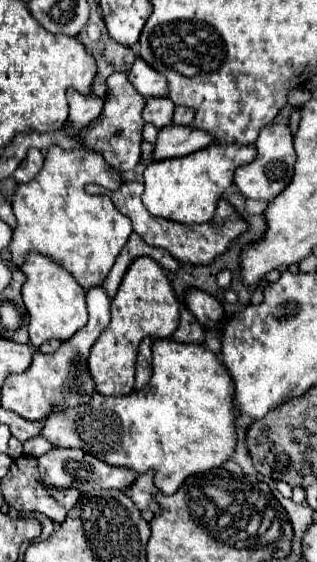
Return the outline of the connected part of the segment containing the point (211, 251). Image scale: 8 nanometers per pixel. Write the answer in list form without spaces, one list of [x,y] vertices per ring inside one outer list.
[[[128,181],[128,183],[120,185],[118,193],[122,193],[122,213],[132,221],[134,233],[138,233],[148,245],[166,249],[180,263],[206,265],[206,263],[214,261],[216,255],[224,253],[226,247],[230,245],[230,241],[234,241],[238,235],[242,235],[248,229],[246,221],[238,217],[238,213],[232,209],[232,205],[226,199],[220,199],[214,217],[200,225],[184,225],[184,223],[156,217],[142,205],[142,199],[140,199],[142,189],[144,189],[144,185],[138,181]]]

